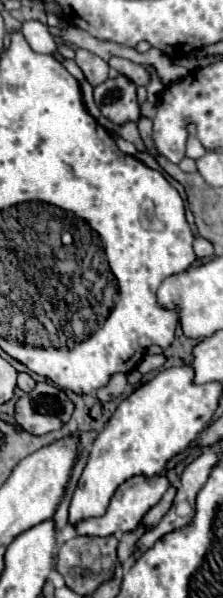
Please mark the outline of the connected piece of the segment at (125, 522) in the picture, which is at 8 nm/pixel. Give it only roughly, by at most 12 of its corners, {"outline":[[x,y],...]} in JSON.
{"outline":[[132,477],[102,517],[76,523],[78,535],[108,537],[138,527],[170,481]]}

